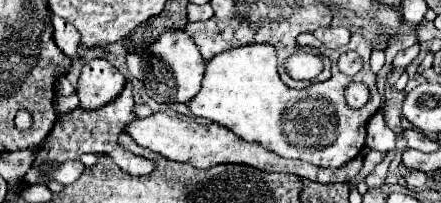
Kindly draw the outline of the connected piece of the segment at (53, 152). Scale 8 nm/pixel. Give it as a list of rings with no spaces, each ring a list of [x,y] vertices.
[[[127,80],[125,84],[125,90],[115,98],[111,100],[109,104],[97,108],[97,110],[83,110],[83,108],[75,108],[71,112],[65,112],[61,114],[61,118],[57,118],[51,134],[45,138],[45,142],[35,150],[35,160],[31,164],[31,168],[27,170],[27,174],[23,176],[23,182],[25,184],[47,184],[51,178],[45,174],[43,170],[43,162],[67,162],[67,160],[79,160],[83,154],[87,152],[103,152],[103,154],[109,154],[115,164],[129,172],[129,174],[135,174],[135,176],[145,176],[145,174],[151,174],[155,168],[157,168],[157,162],[155,160],[149,160],[149,158],[143,158],[143,156],[137,156],[129,150],[125,150],[117,138],[121,132],[125,132],[125,128],[137,118],[135,114],[135,100],[133,100],[133,82]]]

